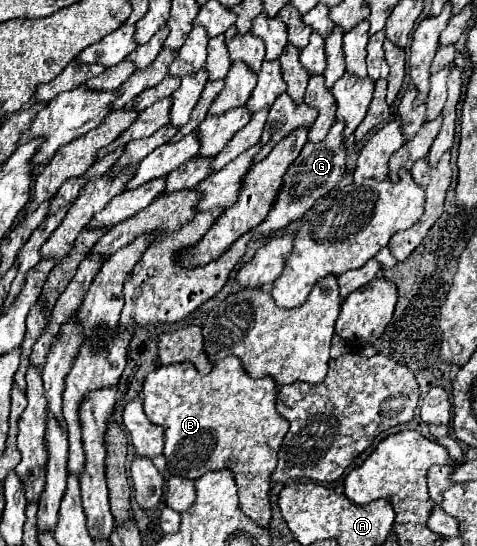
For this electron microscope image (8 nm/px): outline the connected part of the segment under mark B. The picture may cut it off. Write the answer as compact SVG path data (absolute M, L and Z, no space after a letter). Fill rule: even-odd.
M227 356L225 360L219 360L205 376L201 376L197 368L193 368L193 364L159 366L145 378L141 394L147 418L153 424L163 426L165 430L163 456L167 458L167 474L197 480L209 470L233 470L239 488L241 510L259 526L267 526L271 518L269 482L277 466L277 452L281 448L285 432L289 430L289 422L277 412L277 384L273 384L269 376L253 380L245 372L245 368L241 368L241 360L237 360L237 356Z

